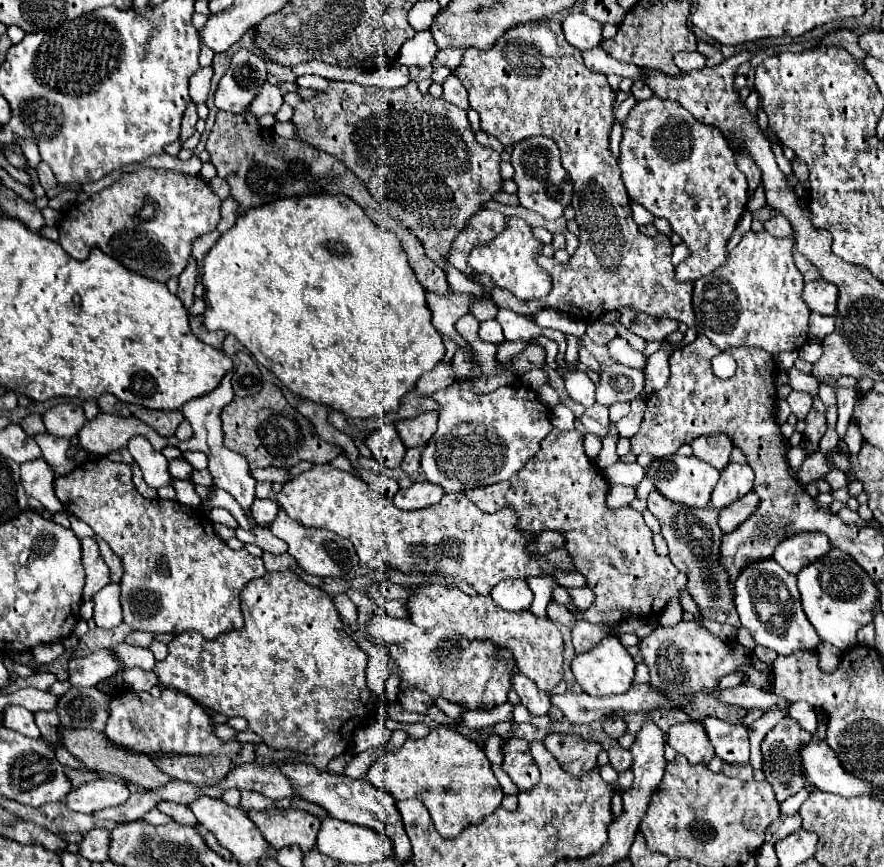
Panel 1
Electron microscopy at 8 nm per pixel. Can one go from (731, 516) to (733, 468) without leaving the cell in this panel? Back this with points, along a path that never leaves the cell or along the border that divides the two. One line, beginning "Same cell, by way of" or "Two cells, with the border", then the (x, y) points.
Two cells, with the border (719, 512), (753, 490)

